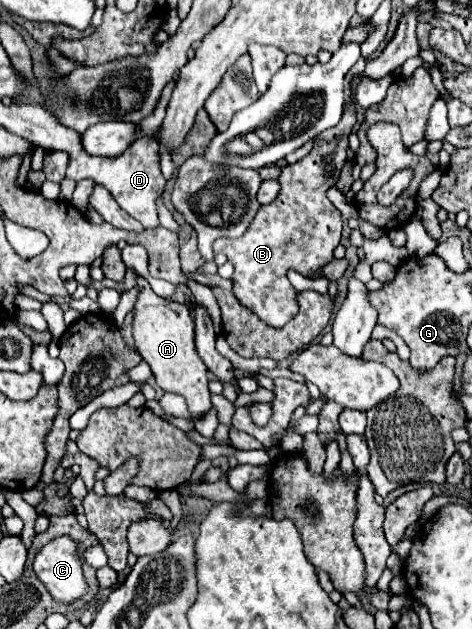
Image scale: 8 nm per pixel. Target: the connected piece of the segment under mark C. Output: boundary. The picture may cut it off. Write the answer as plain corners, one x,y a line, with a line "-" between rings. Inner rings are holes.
57,536
47,542
37,552
33,570
55,602
71,604
87,592
79,542
71,536

